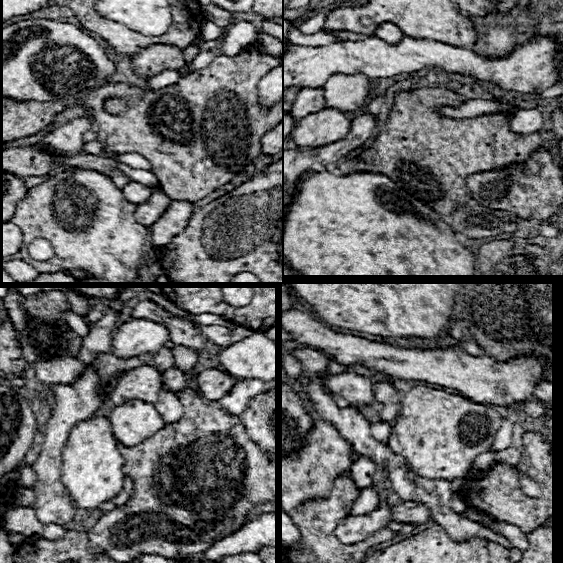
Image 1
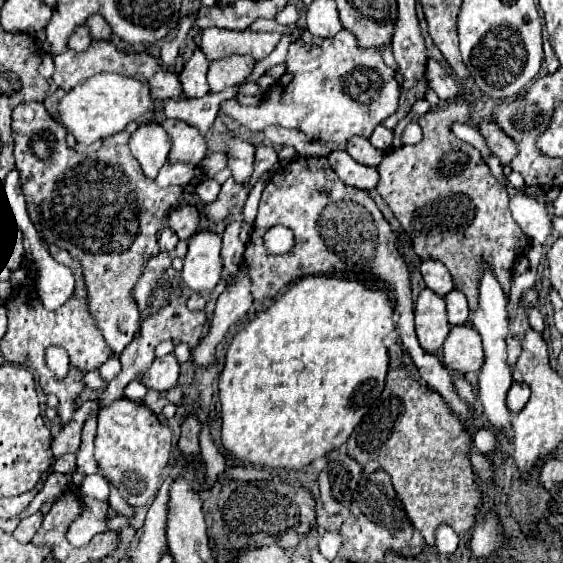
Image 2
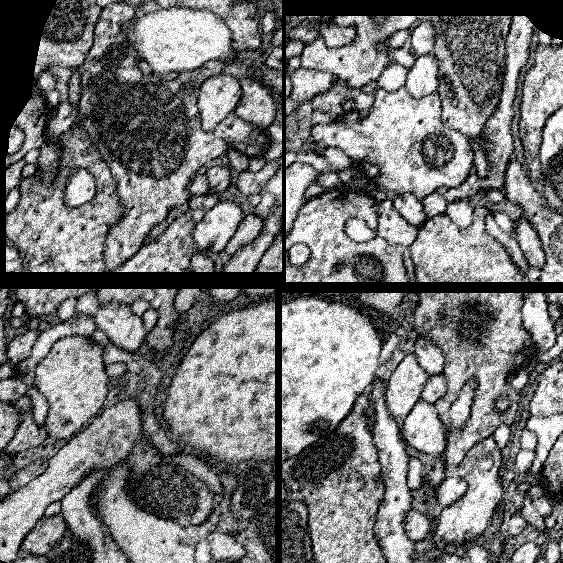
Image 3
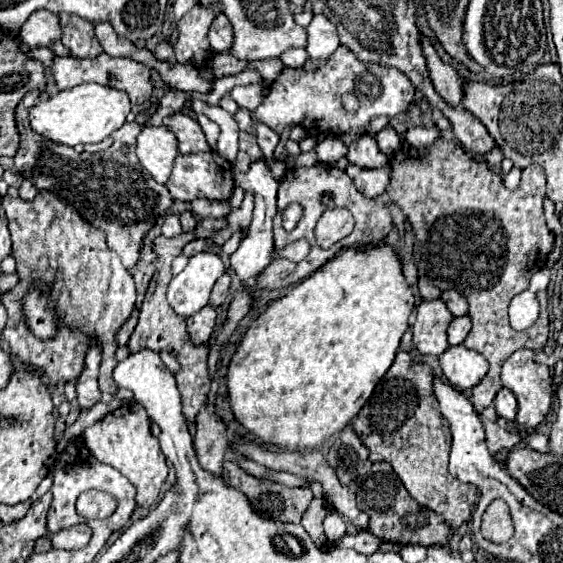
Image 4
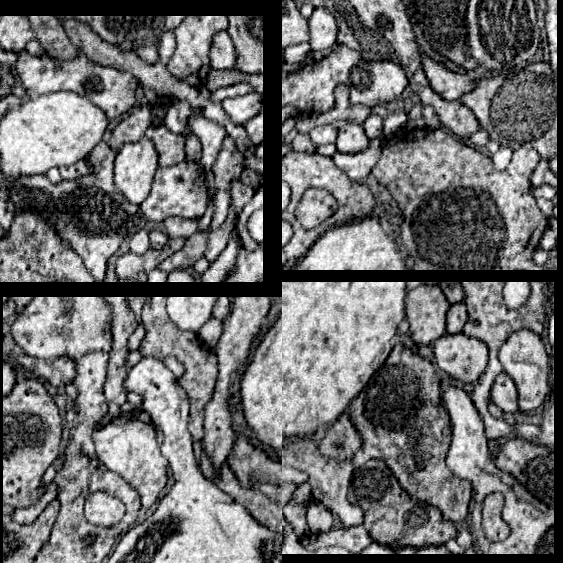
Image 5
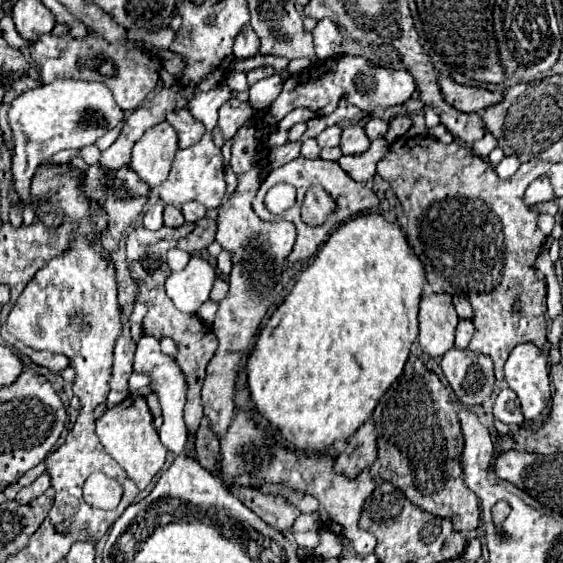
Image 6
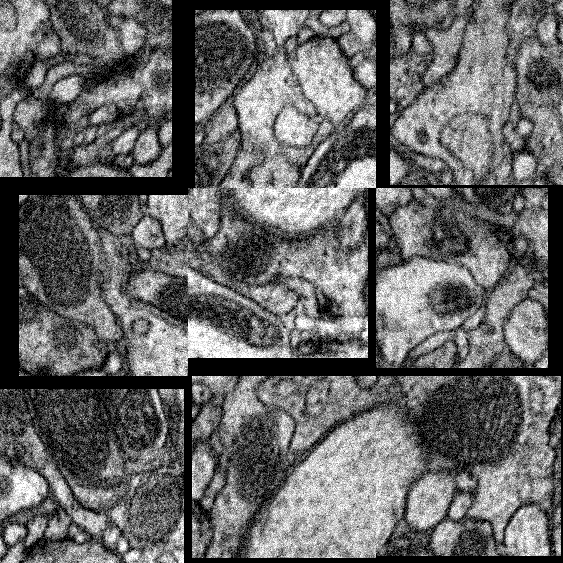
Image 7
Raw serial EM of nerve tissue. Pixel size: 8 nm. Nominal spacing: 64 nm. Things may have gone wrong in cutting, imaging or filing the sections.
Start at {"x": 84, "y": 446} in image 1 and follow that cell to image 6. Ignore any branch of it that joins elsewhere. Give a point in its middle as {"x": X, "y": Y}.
{"x": 63, "y": 115}

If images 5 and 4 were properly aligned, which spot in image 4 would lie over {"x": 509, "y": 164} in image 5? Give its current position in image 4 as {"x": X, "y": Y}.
{"x": 519, "y": 181}

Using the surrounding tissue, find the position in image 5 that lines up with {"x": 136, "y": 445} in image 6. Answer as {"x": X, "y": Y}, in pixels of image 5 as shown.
{"x": 141, "y": 460}

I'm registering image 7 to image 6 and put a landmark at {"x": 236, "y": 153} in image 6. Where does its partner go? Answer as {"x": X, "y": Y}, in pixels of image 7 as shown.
{"x": 34, "y": 150}

